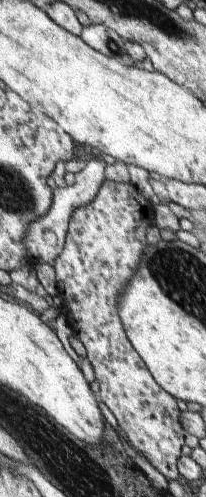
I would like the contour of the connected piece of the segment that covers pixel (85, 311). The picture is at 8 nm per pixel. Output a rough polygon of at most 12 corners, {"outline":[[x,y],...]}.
{"outline":[[131,182],[73,211],[53,267],[98,397],[170,481],[177,399],[133,348],[118,297],[154,224]]}

